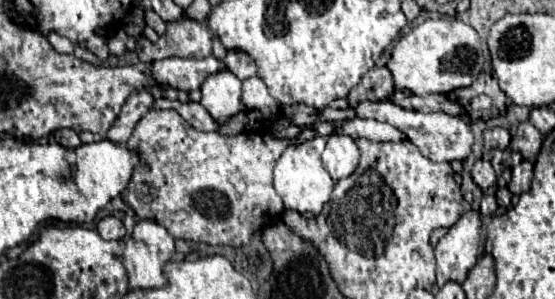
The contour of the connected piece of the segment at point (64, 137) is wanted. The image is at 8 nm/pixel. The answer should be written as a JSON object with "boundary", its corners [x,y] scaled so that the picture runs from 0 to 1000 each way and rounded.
{"boundary":[[[105,435],[101,448],[97,448],[97,462],[101,462],[101,475],[108,482],[108,488],[115,488],[115,495],[141,495],[148,475],[144,475],[144,462],[141,462],[141,448],[133,441],[133,435]]]}

